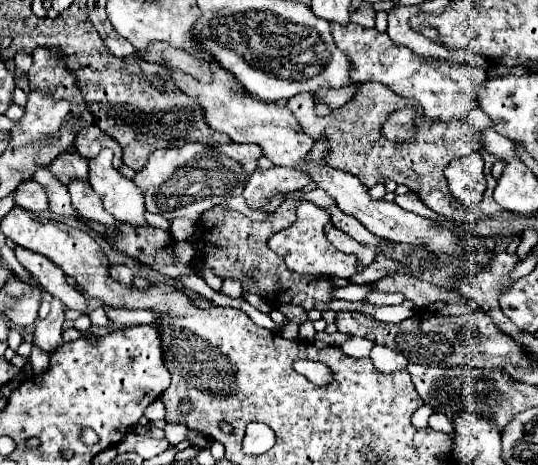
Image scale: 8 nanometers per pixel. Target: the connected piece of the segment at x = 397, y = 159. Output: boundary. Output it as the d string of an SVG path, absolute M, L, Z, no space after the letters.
M363 83L359 85L357 89L357 95L345 103L345 107L341 109L333 109L329 115L325 117L317 117L315 111L313 111L313 95L311 93L301 93L301 95L295 95L293 99L287 99L287 109L295 115L295 119L299 121L301 129L313 137L313 139L319 139L319 137L325 137L331 145L331 151L327 155L327 165L329 167L337 167L341 171L349 171L353 175L357 175L361 179L361 183L365 183L367 187L373 187L375 183L383 183L385 179L393 179L395 183L403 183L407 185L413 193L417 193L421 197L421 201L431 209L435 211L437 215L443 215L451 221L457 221L457 223L463 223L463 225L469 225L465 223L467 215L471 219L471 207L459 203L459 201L453 201L453 195L447 187L447 181L445 181L445 175L443 175L443 169L451 163L451 159L455 157L463 157L467 149L479 149L479 133L467 125L467 121L463 119L451 119L451 121L437 121L437 123L429 123L425 119L425 115L417 113L417 135L415 135L415 141L413 143L393 143L393 141L387 141L381 137L379 129L383 125L383 121L387 119L387 115L395 109L401 109L405 105L409 105L407 99L401 99L399 95L395 95L389 87L381 85L381 83Z

